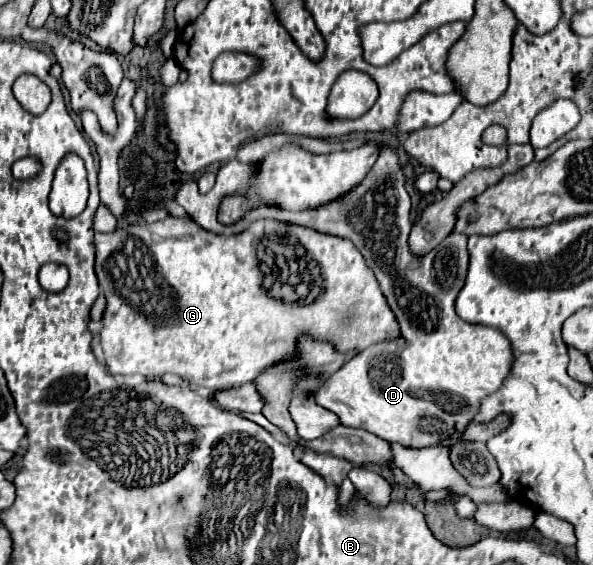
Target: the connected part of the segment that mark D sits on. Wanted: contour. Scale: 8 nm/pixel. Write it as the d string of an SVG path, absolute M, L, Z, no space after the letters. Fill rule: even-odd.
M381 144L381 146L379 146L379 160L375 162L375 166L373 166L373 170L367 174L367 178L365 178L353 192L349 192L349 194L343 196L341 200L335 200L333 204L327 204L327 206L321 206L321 208L309 210L309 212L281 212L281 208L261 206L259 210L253 210L253 212L251 212L249 216L245 216L245 218L259 220L259 218L265 218L265 214L273 214L273 220L277 220L277 222L297 224L297 226L309 226L309 228L313 228L313 230L317 230L317 232L323 232L323 234L331 234L331 236L339 236L339 238L349 238L349 240L357 246L357 250L363 254L363 258L365 258L365 262L369 264L369 268L373 268L375 278L379 280L381 292L383 292L383 296L387 298L387 302L389 302L391 310L395 312L397 322L399 322L399 326L401 326L401 340L393 340L393 344L377 344L377 346L373 346L373 348L367 348L367 352L361 352L361 354L357 354L355 358L351 358L349 362L345 362L345 364L319 388L319 392L315 392L317 404L323 406L323 408L327 408L327 410L331 410L331 412L335 412L335 414L339 416L339 422L341 422L343 426L349 426L349 428L363 428L363 430L371 432L371 434L375 434L375 436L379 436L379 438L383 438L383 440L387 440L387 442L397 442L397 444L407 446L407 448L425 448L425 446L431 446L431 444L435 444L435 434L439 434L439 436L443 436L443 438L439 438L439 444L451 448L449 458L451 458L455 470L457 470L471 486L493 486L493 484L497 484L499 478L501 478L501 472L499 472L497 462L493 460L491 452L487 450L487 446L485 446L485 444L473 444L473 442L461 440L461 434L463 434L465 428L471 424L473 416L479 414L481 400L487 398L489 394L497 392L497 390L501 388L503 380L507 378L507 374L509 374L509 370L511 370L511 366L513 366L511 342L507 340L507 336L505 336L501 330L495 330L495 328L489 328L489 326L473 326L473 324L467 324L465 320L461 320L461 318L455 314L455 298L457 298L459 290L461 290L463 284L465 284L465 276L467 276L467 268L469 268L469 252L467 252L467 236L465 236L465 234L457 234L457 232L449 234L439 246L435 246L435 248L433 248L429 254L425 254L425 256L417 256L417 254L413 254L413 252L407 250L407 238L409 238L409 232L411 232L411 226L413 226L413 222L411 222L411 198L409 198L409 194L407 194L407 190L405 190L405 174L403 174L403 168L401 168L401 164L399 164L399 154L397 154L397 150L391 148L391 146L387 146L387 144Z

